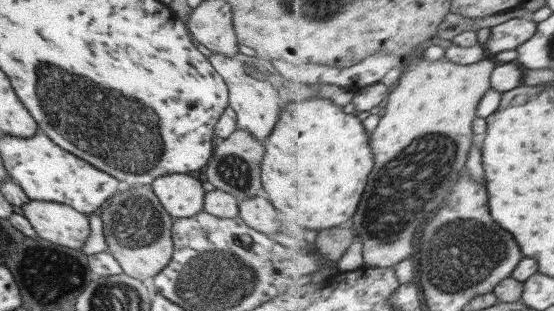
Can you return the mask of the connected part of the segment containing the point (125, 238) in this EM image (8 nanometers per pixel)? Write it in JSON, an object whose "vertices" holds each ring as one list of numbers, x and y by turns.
{"vertices":[[150,184,133,187,129,191,117,191,108,197,95,211,102,219,102,233,106,251,119,263,122,273,137,280,145,280,157,275,171,259,172,218,162,208]]}

